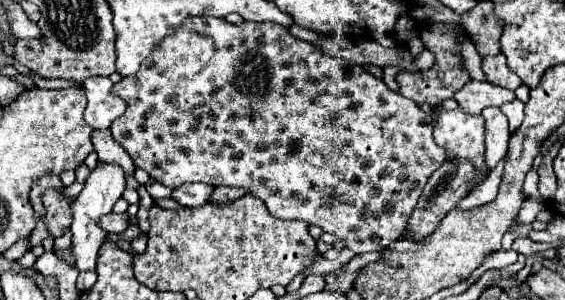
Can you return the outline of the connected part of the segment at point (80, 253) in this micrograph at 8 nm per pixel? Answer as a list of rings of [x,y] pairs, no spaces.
[[[101,163],[99,167],[95,167],[91,171],[89,179],[85,181],[85,189],[73,201],[73,225],[71,225],[73,245],[71,245],[71,253],[75,257],[75,267],[79,271],[95,269],[95,263],[99,257],[99,247],[103,245],[103,241],[107,237],[107,231],[99,227],[99,219],[101,219],[101,215],[113,211],[113,205],[123,195],[123,191],[125,191],[123,169],[119,165],[113,165],[113,163]]]

